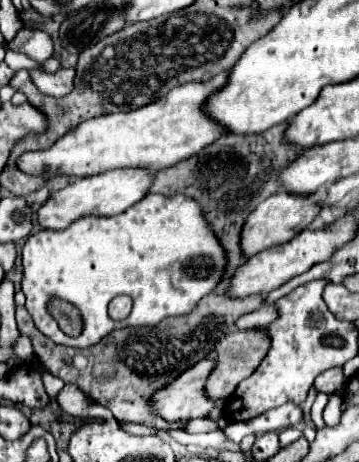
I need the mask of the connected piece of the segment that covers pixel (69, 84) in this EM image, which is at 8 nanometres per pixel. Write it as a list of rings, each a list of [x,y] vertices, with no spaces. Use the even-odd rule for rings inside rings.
[[[61,68],[57,74],[47,74],[41,70],[31,70],[31,78],[35,80],[37,88],[49,96],[67,96],[73,90],[75,70]]]

